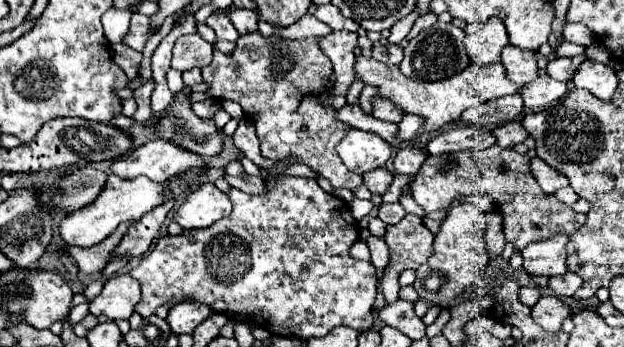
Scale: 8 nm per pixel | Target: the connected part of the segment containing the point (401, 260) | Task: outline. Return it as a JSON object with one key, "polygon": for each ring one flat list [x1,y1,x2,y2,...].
{"polygon":[[406,215,400,223,388,227,384,239,390,247,390,265,381,280,381,287,387,304,391,304,399,299,400,273,404,269,416,269,430,259,434,235,424,227,420,217]]}

